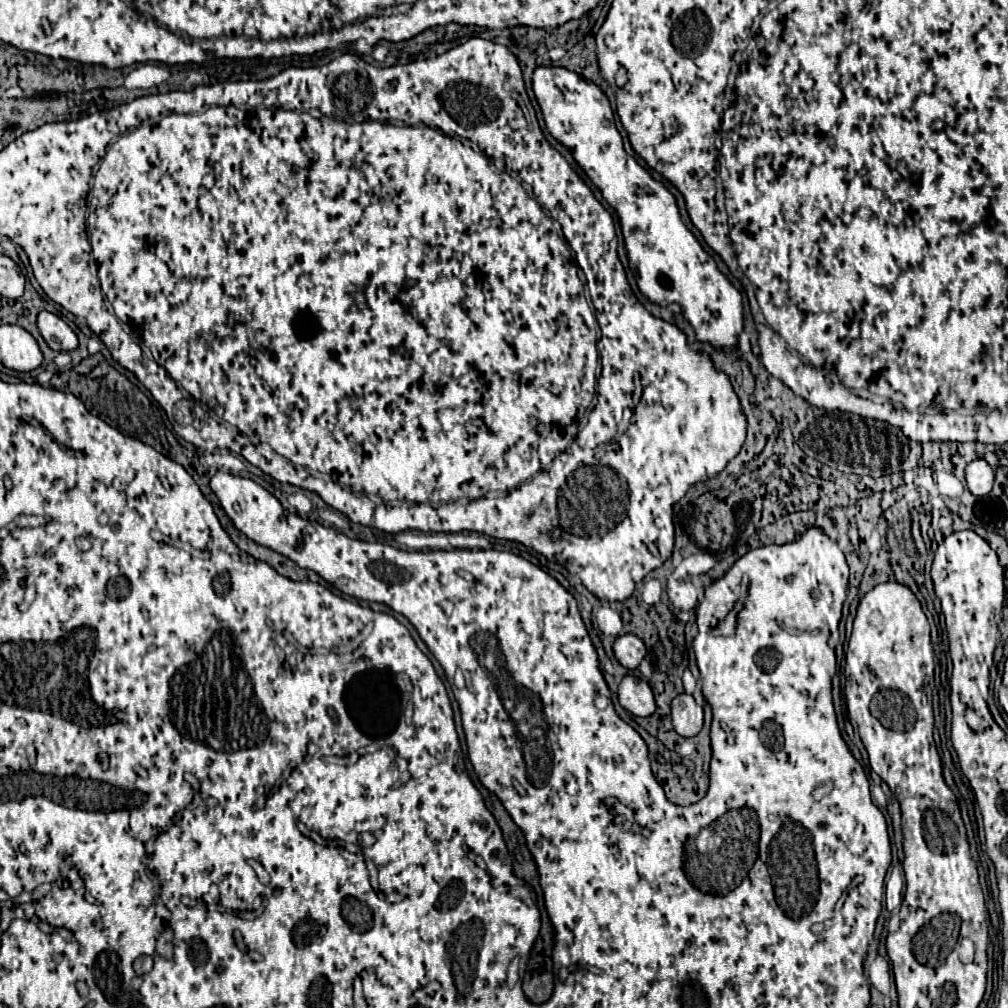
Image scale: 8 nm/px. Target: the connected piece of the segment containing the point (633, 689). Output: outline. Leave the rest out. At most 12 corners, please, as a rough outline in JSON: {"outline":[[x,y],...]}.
{"outline":[[637,676],[619,684],[619,704],[635,716],[651,716],[651,686]]}

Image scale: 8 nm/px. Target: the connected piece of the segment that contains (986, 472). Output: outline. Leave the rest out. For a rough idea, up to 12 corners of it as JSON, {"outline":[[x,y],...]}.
{"outline":[[987,460],[967,464],[965,480],[975,496],[987,496],[995,472]]}

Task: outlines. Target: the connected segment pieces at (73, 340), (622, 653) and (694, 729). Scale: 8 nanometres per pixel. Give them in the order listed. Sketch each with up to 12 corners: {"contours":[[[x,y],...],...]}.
{"contours":[[[43,310],[37,326],[51,350],[71,352],[77,334]],[[635,634],[617,636],[615,658],[635,670],[645,658],[645,644]],[[685,692],[673,698],[675,732],[699,734],[703,708]]]}

